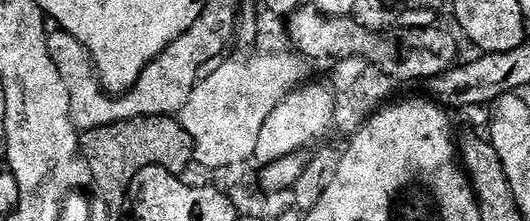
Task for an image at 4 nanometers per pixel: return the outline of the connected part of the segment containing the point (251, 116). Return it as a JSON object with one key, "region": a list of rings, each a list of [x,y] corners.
{"region":[[[296,53],[253,56],[243,61],[226,59],[210,78],[198,81],[179,114],[193,140],[194,159],[213,170],[252,161],[259,135],[275,106],[306,81],[308,63]]]}

